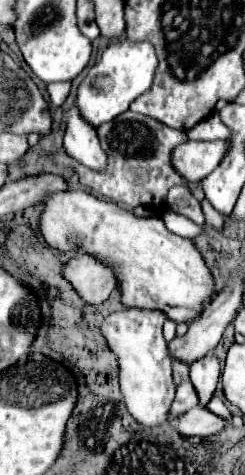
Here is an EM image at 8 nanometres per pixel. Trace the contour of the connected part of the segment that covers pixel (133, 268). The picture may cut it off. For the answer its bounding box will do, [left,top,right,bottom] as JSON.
[40,190,212,322]

